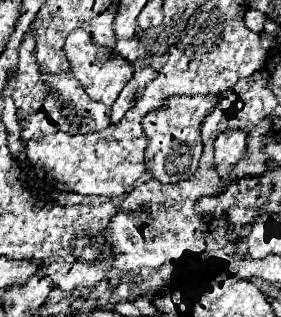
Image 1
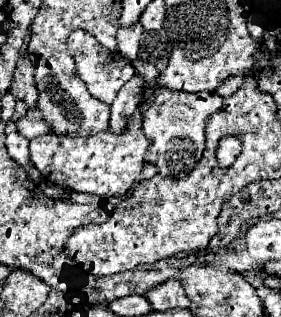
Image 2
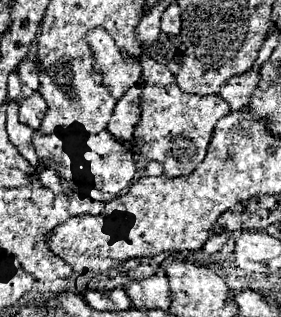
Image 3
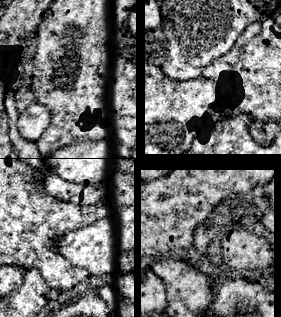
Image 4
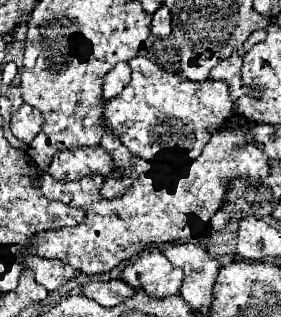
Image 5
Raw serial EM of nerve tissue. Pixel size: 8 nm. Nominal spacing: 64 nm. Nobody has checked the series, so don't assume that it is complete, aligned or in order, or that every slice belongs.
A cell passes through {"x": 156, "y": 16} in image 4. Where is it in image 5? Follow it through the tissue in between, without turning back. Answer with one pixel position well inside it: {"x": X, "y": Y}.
{"x": 161, "y": 26}

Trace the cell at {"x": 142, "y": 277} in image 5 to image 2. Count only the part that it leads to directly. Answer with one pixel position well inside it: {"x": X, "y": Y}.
{"x": 164, "y": 298}

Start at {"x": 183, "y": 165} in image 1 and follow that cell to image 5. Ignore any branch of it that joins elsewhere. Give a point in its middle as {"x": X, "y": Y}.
{"x": 159, "y": 117}

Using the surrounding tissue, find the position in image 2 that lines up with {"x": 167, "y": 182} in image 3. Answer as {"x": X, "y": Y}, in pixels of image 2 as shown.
{"x": 169, "y": 179}

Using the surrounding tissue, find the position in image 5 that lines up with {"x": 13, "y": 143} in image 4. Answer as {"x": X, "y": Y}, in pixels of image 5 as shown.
{"x": 9, "y": 144}

